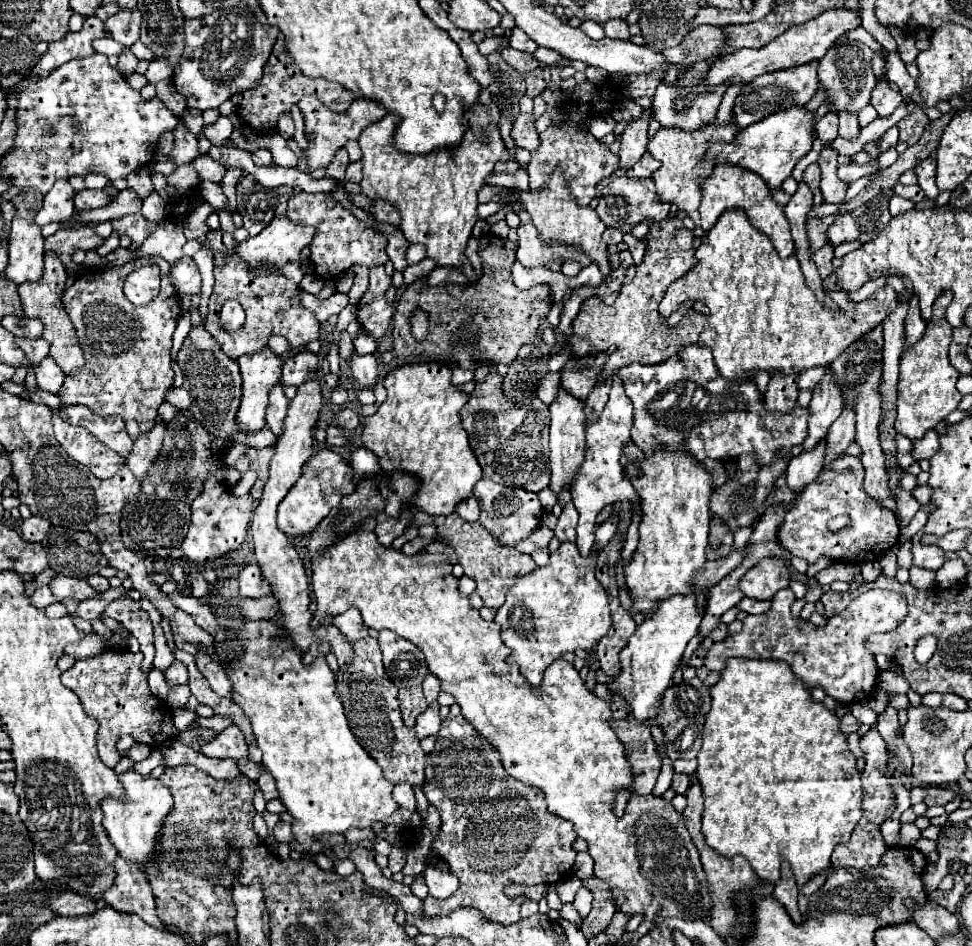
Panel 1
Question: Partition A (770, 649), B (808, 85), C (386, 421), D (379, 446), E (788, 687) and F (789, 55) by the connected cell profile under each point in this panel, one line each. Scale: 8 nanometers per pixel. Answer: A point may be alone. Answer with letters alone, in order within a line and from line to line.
A
B
C D
E
F

